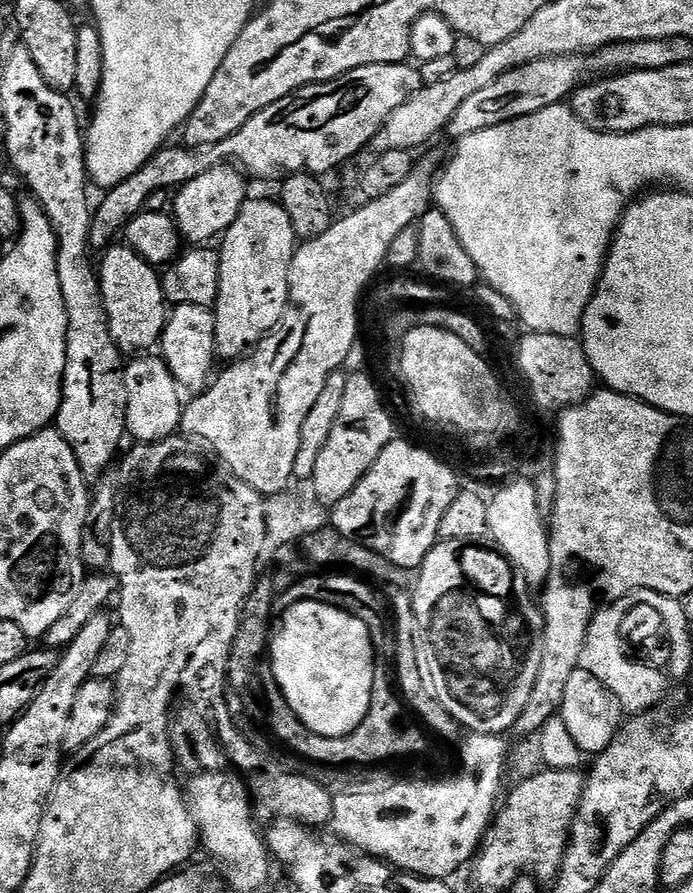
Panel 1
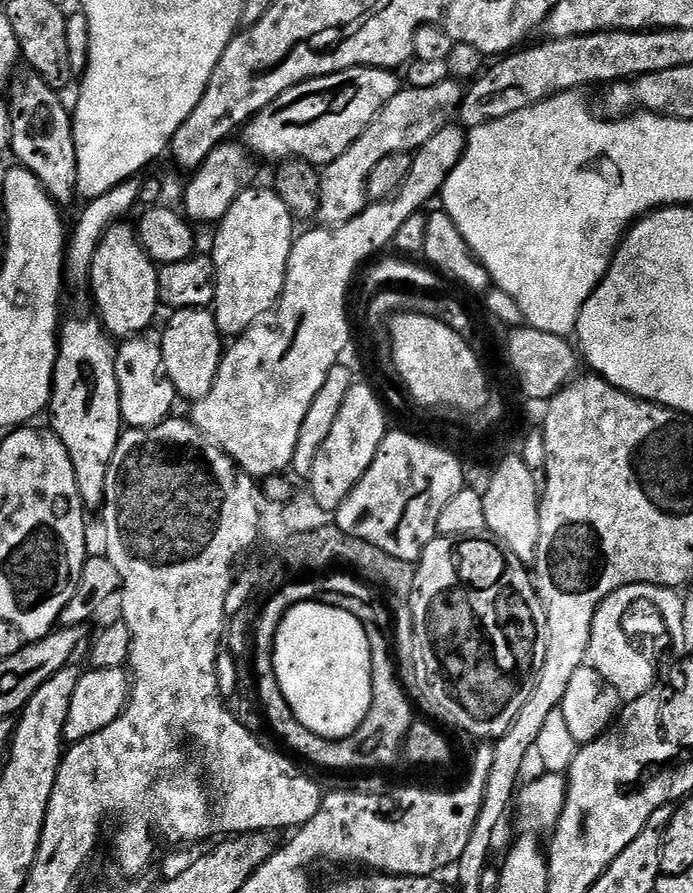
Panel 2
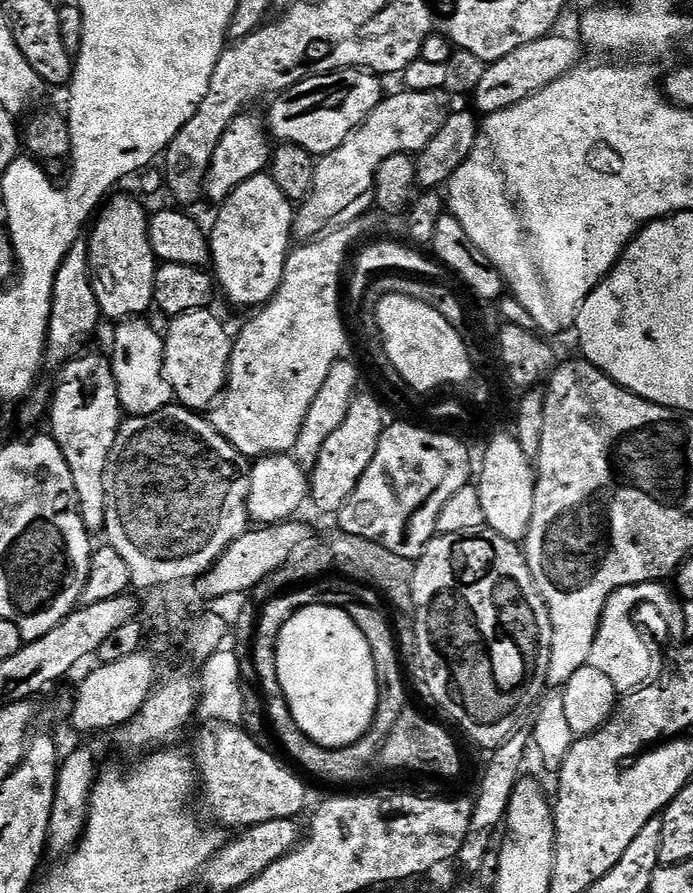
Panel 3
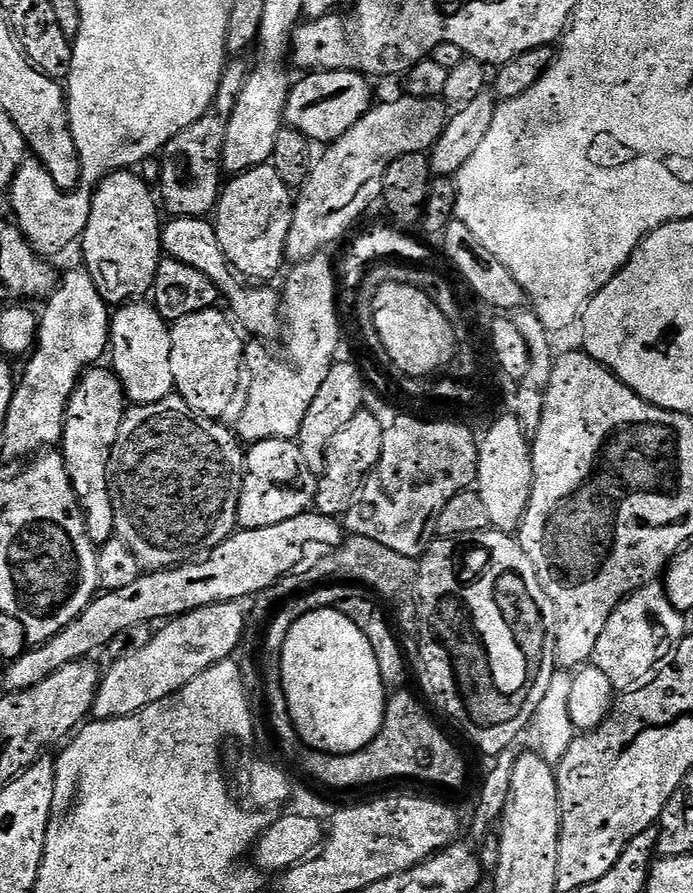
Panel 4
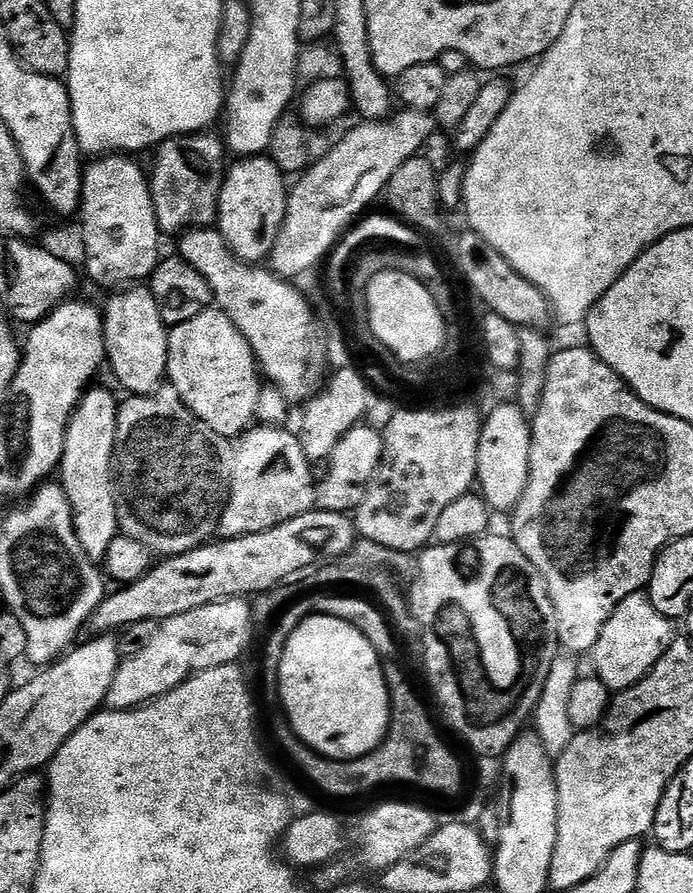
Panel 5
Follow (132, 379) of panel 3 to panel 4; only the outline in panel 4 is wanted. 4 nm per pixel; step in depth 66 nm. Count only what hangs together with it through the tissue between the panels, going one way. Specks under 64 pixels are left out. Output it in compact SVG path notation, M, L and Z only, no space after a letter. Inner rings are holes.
M129 302L111 313L108 325L111 371L122 382L125 397L133 405L162 402L173 395L176 383L170 374L170 324L148 302Z

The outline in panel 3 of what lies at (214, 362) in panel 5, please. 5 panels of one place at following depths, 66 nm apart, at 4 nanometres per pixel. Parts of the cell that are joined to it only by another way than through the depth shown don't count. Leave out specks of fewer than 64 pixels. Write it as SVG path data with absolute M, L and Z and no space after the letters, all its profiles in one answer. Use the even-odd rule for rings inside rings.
M203 308L202 310L194 310L193 312L187 312L186 314L175 317L175 319L173 319L171 323L169 323L172 325L169 326L168 332L166 331L166 335L164 336L164 373L166 374L166 378L168 379L170 386L172 387L172 395L177 401L179 401L181 405L183 405L183 407L193 410L211 409L213 405L215 405L217 401L221 399L222 393L225 391L226 385L228 383L228 363L230 362L230 358L232 357L232 342L234 336L231 331L228 333L227 330L224 329L223 322L220 321L214 313L215 311Z

